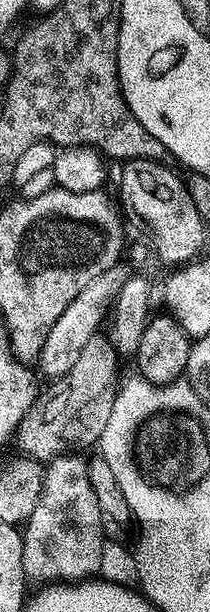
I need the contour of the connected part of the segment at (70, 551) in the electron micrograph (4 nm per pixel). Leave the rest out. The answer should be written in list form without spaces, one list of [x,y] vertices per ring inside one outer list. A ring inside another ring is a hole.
[[[84,456],[57,457],[44,466],[45,491],[41,502],[23,526],[23,571],[26,578],[49,583],[81,583],[100,574],[100,560],[107,540],[101,526],[99,503],[91,491],[89,463]]]

